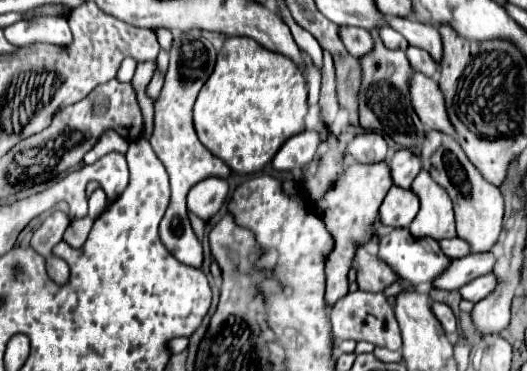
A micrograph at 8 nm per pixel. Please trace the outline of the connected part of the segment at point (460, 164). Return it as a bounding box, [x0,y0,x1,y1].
[422,132,504,252]

